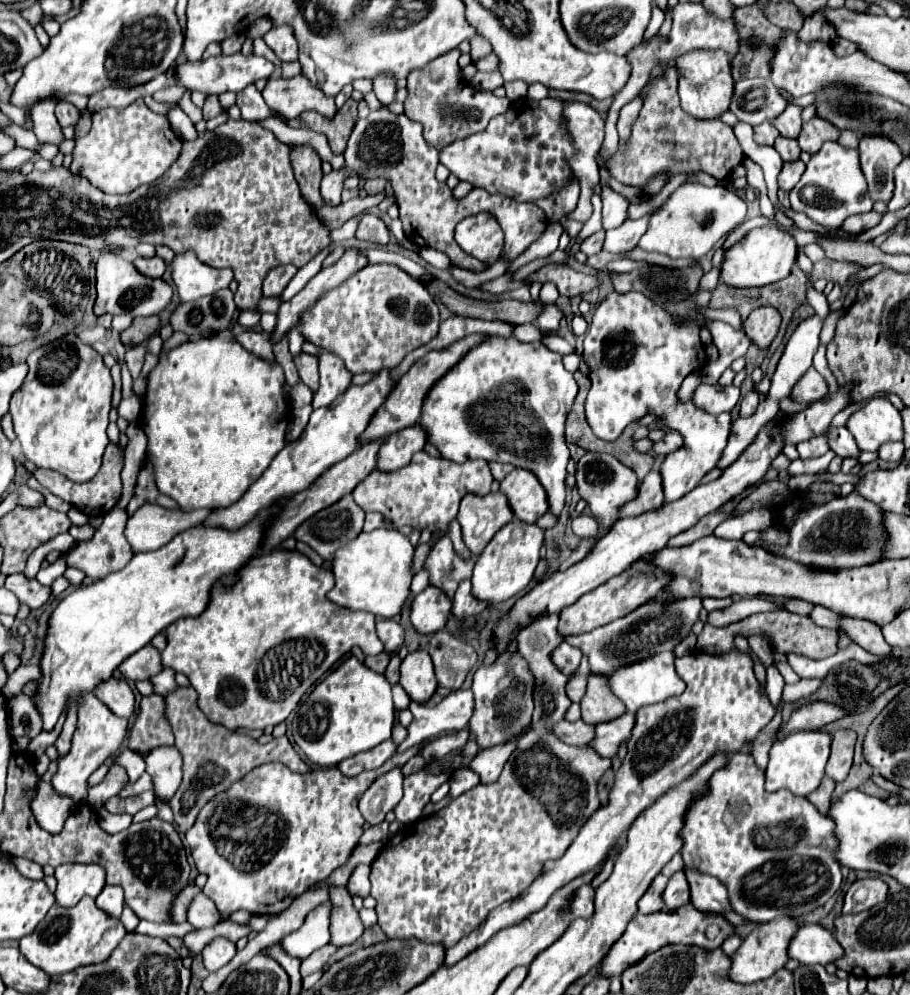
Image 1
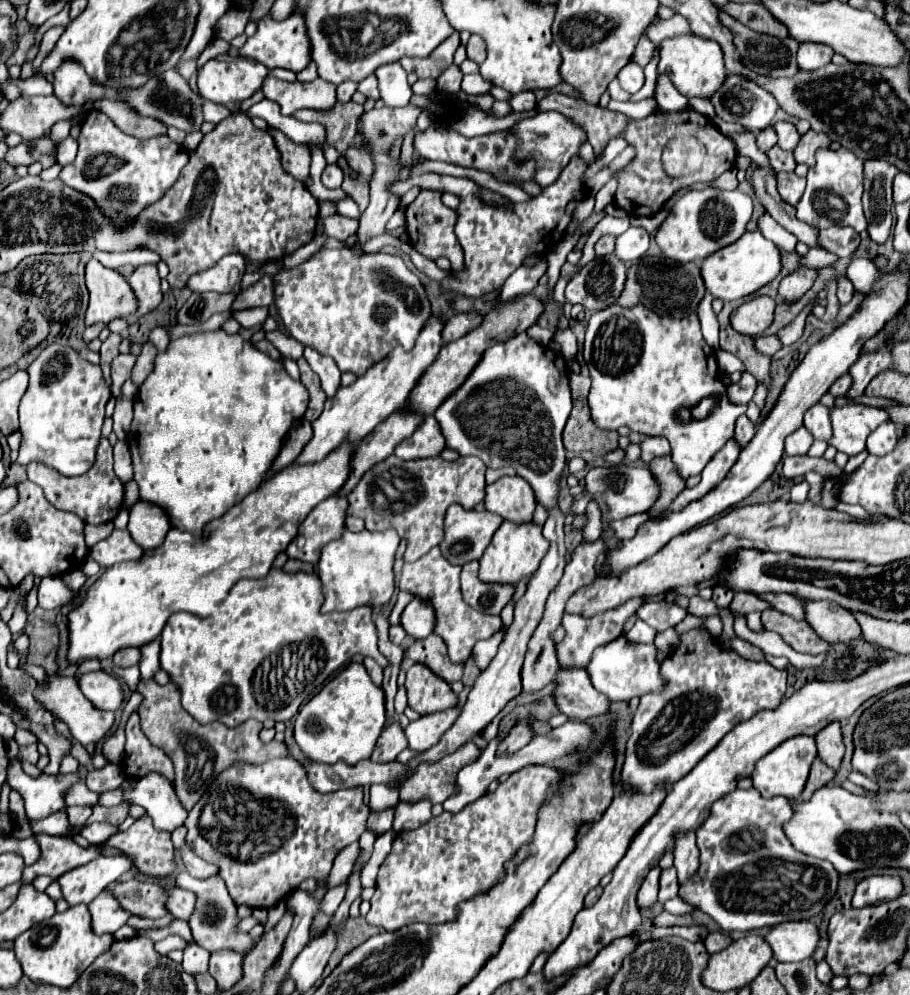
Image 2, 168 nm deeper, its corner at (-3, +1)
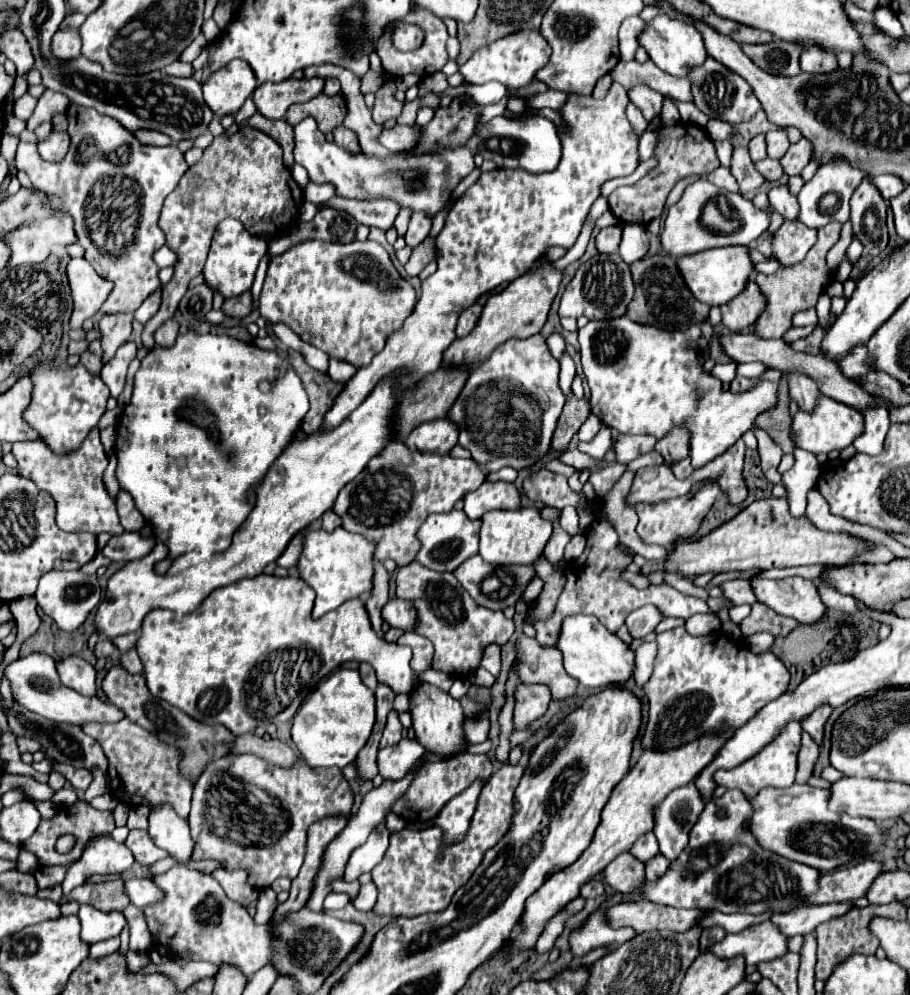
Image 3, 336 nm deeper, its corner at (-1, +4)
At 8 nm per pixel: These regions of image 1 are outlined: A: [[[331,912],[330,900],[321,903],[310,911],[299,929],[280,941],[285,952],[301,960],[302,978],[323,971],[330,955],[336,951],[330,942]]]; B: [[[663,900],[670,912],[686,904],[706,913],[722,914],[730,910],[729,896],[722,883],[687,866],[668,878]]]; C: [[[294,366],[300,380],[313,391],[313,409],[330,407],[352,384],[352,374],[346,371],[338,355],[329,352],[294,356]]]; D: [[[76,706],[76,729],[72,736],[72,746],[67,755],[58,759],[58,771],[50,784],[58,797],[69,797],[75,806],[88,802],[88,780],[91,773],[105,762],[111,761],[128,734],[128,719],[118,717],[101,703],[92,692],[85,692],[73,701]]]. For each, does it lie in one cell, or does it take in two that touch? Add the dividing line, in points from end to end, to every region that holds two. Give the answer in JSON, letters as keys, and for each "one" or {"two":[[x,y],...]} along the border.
{"A":{"two":[[329,942],[315,951],[301,960]]},"B":{"two":[[684,870],[688,887],[690,903]]},"C":{"two":[[316,356],[319,385],[314,394]]},"D":"one"}

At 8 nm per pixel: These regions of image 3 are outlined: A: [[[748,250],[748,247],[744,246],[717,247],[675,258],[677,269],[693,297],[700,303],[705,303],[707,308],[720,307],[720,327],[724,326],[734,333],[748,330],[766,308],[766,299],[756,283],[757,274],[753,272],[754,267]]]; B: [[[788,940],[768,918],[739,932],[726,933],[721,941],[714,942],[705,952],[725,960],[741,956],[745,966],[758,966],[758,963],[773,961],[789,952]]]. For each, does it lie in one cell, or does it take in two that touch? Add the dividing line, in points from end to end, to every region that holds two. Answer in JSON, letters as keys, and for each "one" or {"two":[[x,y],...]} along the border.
{"A":{"two":[[753,272],[748,277],[744,288],[735,297],[719,306]]},"B":"one"}

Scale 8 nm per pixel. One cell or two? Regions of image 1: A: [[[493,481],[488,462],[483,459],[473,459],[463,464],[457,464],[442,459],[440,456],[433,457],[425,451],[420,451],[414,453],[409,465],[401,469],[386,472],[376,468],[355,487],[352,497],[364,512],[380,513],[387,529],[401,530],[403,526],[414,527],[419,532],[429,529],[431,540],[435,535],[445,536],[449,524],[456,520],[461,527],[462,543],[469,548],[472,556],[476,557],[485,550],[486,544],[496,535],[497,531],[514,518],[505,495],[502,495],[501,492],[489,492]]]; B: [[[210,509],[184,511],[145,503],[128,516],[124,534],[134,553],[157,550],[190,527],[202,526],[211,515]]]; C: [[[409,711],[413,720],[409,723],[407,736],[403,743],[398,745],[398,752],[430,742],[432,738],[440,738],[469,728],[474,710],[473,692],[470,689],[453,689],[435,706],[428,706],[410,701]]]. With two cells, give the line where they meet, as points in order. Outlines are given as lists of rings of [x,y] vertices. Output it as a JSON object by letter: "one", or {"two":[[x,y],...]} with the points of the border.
{"A":{"two":[[489,493],[484,495],[468,493],[459,502],[455,515],[456,519]]},"B":"one","C":"one"}

